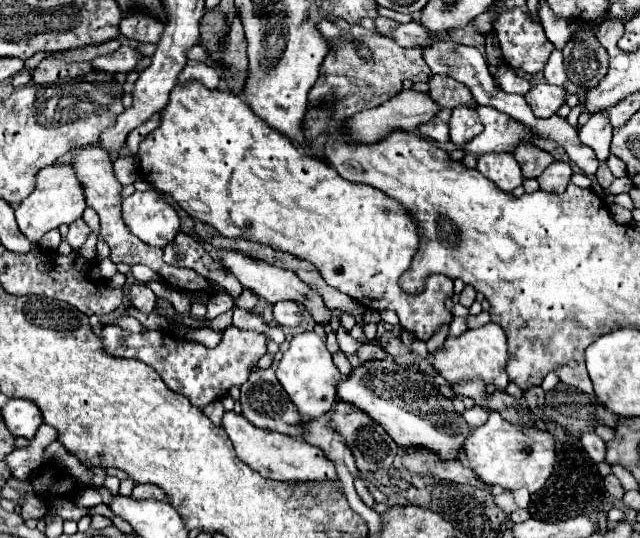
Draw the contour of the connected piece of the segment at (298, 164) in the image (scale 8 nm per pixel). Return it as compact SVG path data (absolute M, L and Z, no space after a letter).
M200 82L176 86L162 112L160 126L140 144L138 156L146 182L170 194L182 210L214 226L222 236L260 242L312 262L332 288L348 294L368 310L394 310L400 316L400 326L420 340L428 340L442 324L452 322L452 314L444 306L444 300L452 296L450 278L432 274L424 292L418 296L406 294L398 284L398 278L410 268L412 256L420 244L414 218L384 192L368 184L348 182L326 162L310 158L302 148L298 150L290 138L284 138L260 120L240 96L210 90Z

